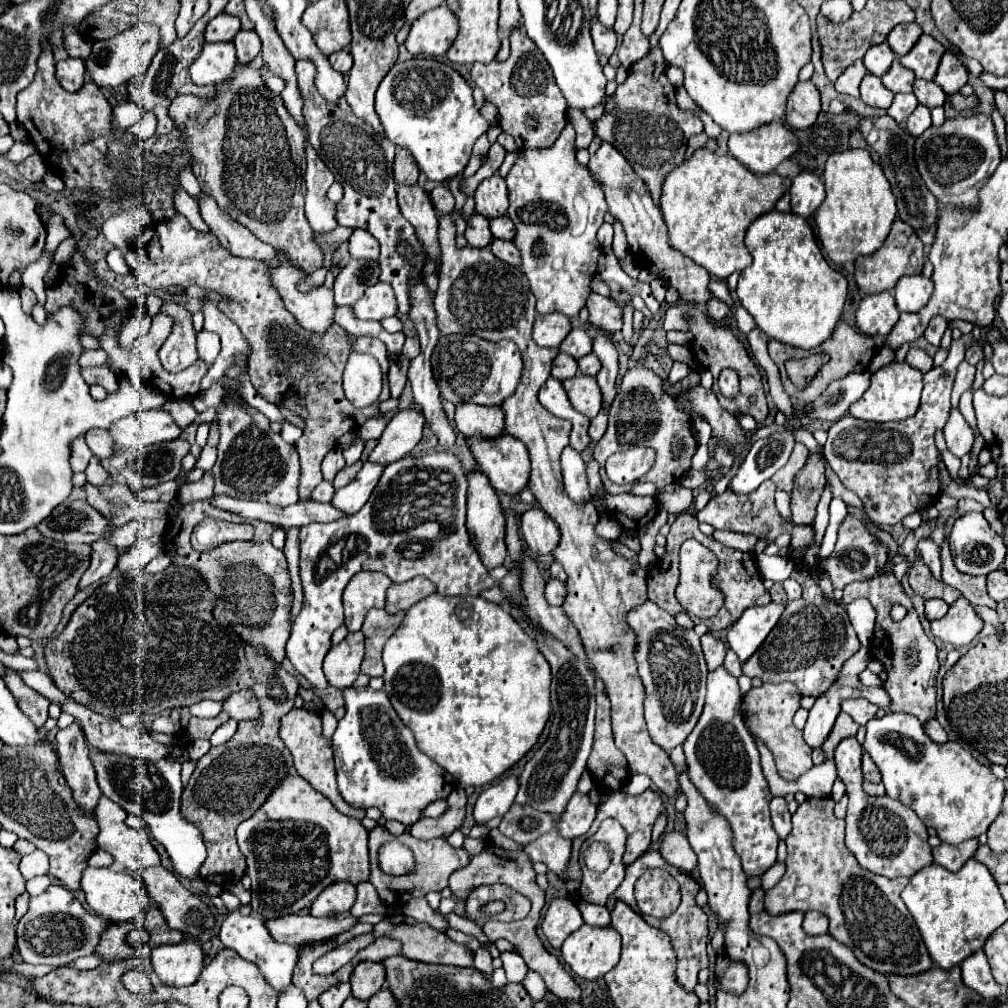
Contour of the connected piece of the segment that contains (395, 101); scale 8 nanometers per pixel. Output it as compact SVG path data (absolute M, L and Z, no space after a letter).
M409 59L395 63L379 83L375 111L387 139L407 149L419 169L431 181L441 183L465 169L473 143L489 129L489 123L473 105L471 93L471 85L453 67L437 59Z

